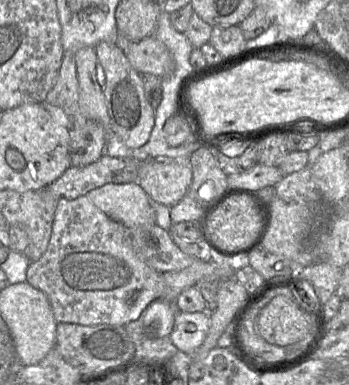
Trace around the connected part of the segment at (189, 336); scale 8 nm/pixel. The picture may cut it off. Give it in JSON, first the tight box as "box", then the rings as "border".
{"box":[171,312,210,356],"border":[[[177,312],[171,341],[176,348],[192,356],[203,344],[210,328],[210,316],[204,312]]]}

